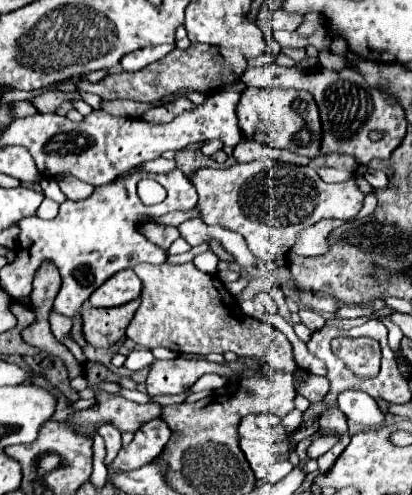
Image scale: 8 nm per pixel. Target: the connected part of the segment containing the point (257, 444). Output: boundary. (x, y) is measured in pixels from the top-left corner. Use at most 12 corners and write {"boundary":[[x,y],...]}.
{"boundary":[[248,415],[240,427],[240,447],[256,475],[288,461],[292,433],[272,441],[274,415]]}

